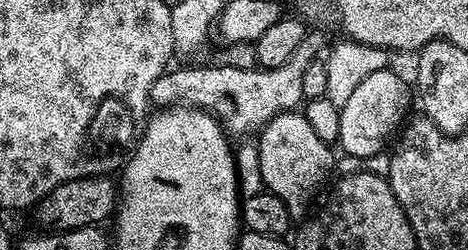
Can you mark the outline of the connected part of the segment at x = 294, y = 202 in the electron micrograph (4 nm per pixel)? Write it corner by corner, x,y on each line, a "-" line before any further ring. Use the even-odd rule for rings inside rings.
296,109
275,115
259,131
257,139
257,166
265,181
264,189
279,196
279,200
287,204
290,219
304,219
310,213
309,201
312,200
313,193
324,184
329,169
330,172
334,169
335,155
329,151
332,150
330,143
319,140
311,124
307,124
304,113

